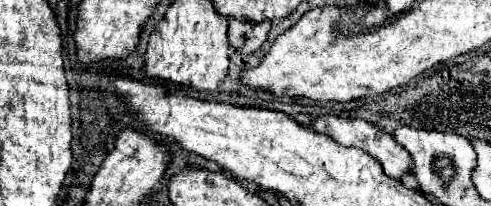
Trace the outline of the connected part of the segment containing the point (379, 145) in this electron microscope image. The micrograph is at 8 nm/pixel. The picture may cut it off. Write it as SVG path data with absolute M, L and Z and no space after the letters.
M327 115L327 117L311 119L311 127L313 127L315 131L319 131L319 133L329 135L329 137L335 139L339 145L359 147L359 149L363 149L365 153L373 155L373 157L381 163L383 171L385 171L389 177L397 179L397 181L401 181L403 175L411 175L411 173L413 173L413 159L411 159L409 153L405 153L405 149L393 139L393 135L383 133L381 129L377 129L375 125L371 125L371 123L363 121L363 119L341 119L341 117Z

